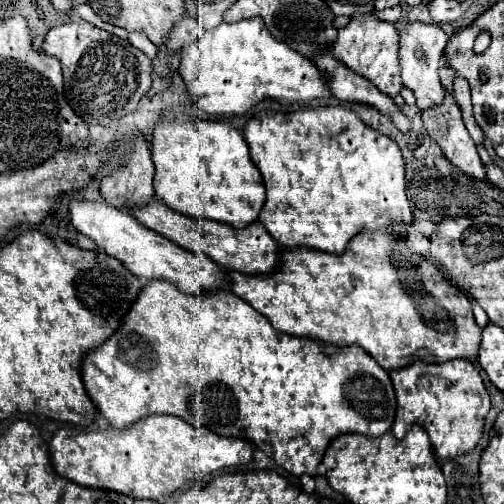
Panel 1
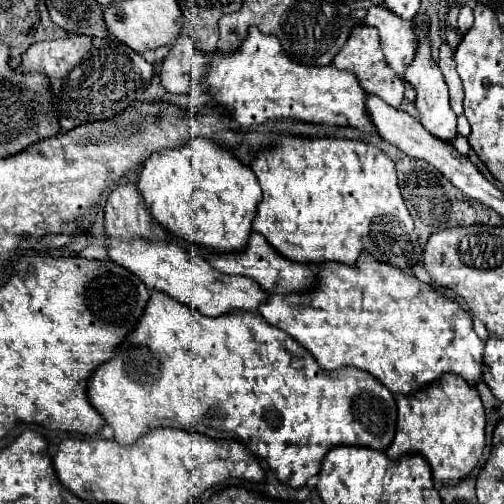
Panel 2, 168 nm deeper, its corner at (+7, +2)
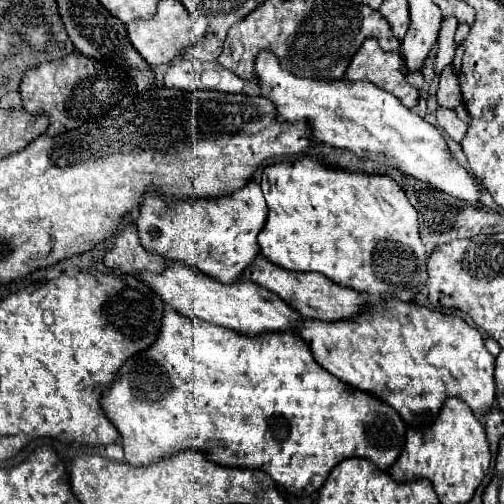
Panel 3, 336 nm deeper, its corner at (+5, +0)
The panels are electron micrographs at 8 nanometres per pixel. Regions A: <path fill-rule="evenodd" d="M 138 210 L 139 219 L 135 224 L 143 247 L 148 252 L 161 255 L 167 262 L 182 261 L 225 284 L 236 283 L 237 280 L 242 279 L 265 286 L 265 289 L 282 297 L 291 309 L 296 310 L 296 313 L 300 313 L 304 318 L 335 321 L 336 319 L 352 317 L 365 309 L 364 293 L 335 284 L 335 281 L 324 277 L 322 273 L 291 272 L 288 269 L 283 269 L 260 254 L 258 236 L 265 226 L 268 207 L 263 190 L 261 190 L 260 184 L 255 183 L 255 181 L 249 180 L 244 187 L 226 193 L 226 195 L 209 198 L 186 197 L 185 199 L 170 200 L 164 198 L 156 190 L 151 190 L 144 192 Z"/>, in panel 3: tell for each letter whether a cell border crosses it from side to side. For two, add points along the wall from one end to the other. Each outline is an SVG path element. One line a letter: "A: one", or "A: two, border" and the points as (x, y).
A: two, border (259, 253), (239, 275), (241, 278)

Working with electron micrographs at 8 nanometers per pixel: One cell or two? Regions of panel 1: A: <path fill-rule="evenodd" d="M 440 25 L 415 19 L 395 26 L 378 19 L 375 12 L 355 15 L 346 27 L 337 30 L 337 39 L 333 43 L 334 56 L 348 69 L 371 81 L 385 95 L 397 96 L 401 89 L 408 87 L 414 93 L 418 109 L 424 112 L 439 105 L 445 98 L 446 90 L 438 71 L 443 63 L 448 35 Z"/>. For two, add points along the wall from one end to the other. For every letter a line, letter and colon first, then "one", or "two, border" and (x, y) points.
A: two, border (398, 26), (398, 63), (400, 80), (405, 86)

